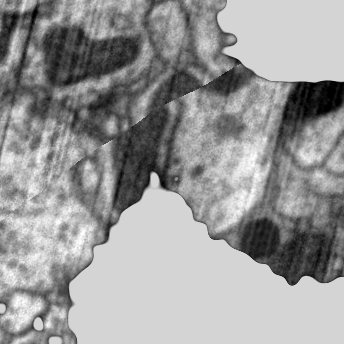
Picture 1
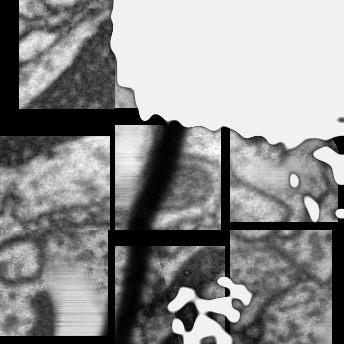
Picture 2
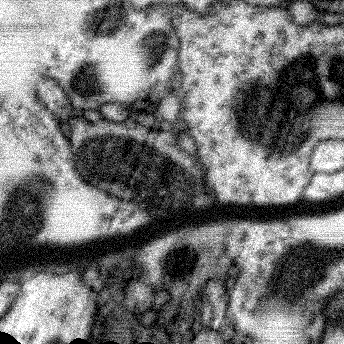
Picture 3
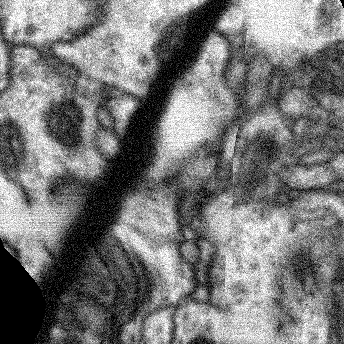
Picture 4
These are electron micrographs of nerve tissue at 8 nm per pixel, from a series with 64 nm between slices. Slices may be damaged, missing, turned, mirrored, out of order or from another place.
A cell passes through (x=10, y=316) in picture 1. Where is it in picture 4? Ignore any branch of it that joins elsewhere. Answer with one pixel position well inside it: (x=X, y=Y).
(x=157, y=327)

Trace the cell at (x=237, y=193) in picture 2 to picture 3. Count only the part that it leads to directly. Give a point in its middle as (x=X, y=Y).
(x=49, y=92)

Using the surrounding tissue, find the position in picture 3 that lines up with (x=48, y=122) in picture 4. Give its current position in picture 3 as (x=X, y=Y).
(x=90, y=65)

